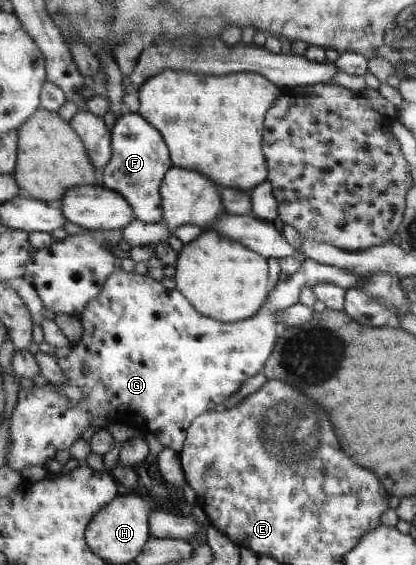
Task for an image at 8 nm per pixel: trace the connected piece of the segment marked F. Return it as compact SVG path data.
M140 114L132 115L111 130L111 161L101 173L99 184L124 196L139 221L159 223L163 221L160 185L172 167L175 166L160 131Z

